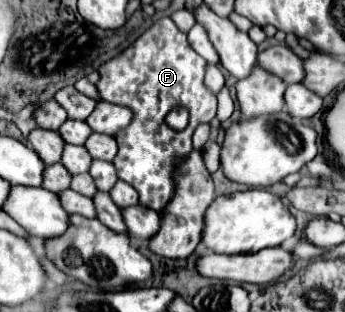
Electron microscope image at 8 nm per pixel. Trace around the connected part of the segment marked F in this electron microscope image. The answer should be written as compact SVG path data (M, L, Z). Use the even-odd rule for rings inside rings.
M168 17L154 21L152 27L146 29L130 47L126 47L120 55L112 57L110 61L98 67L98 73L100 73L100 81L96 83L98 95L108 103L130 107L134 115L130 121L130 127L124 127L122 131L114 135L118 143L118 153L112 165L116 167L118 179L130 183L138 191L138 197L140 197L138 203L154 211L162 211L162 207L166 207L166 203L170 201L170 195L174 193L174 177L172 177L174 165L178 157L184 157L192 151L194 129L202 123L210 123L216 117L216 97L204 85L204 69L206 69L206 61L190 47L186 33L178 31L178 27L174 27L172 19ZM174 107L186 107L190 111L190 123L184 131L174 131L164 123L164 117Z

